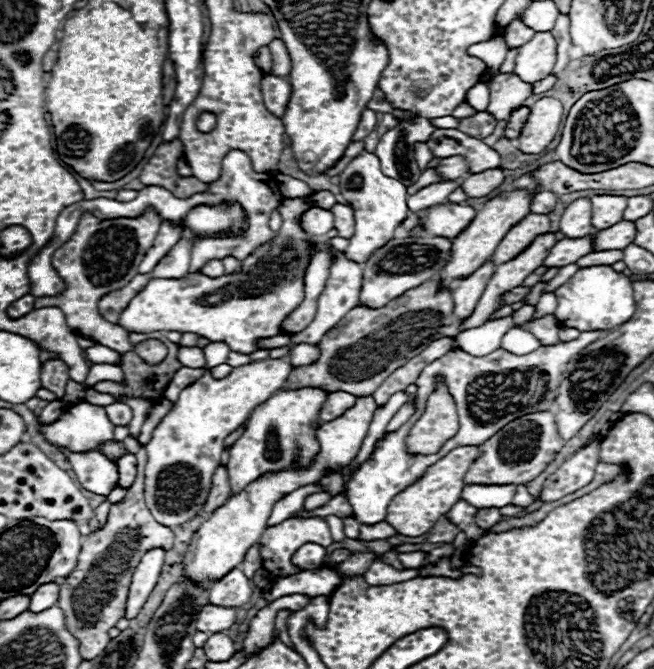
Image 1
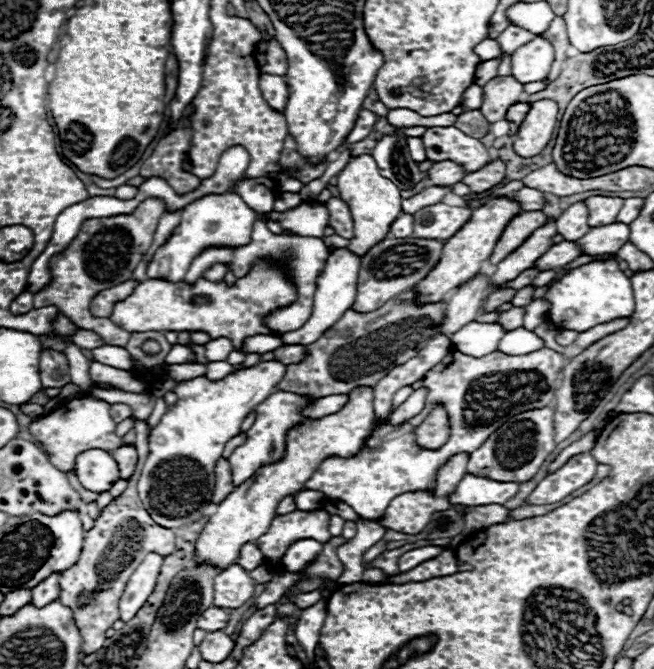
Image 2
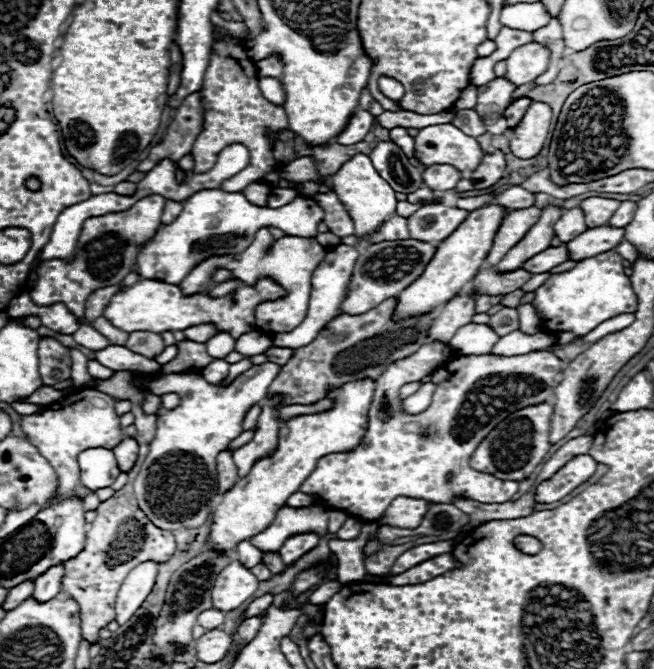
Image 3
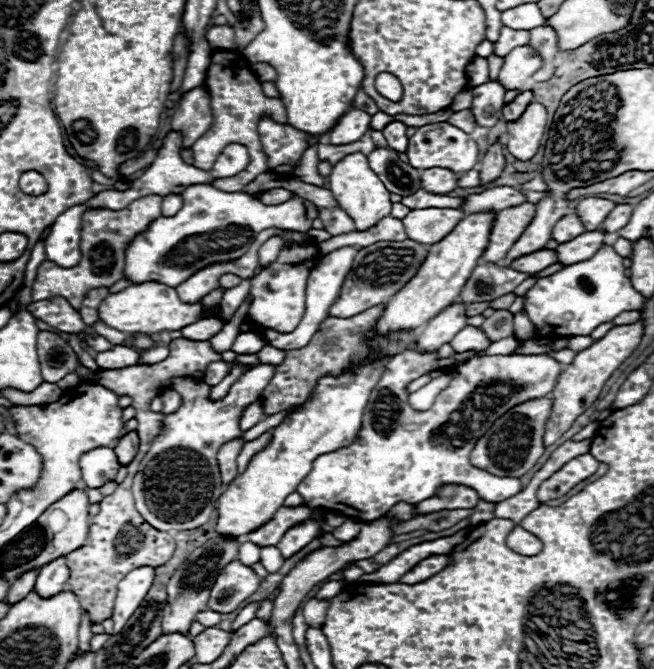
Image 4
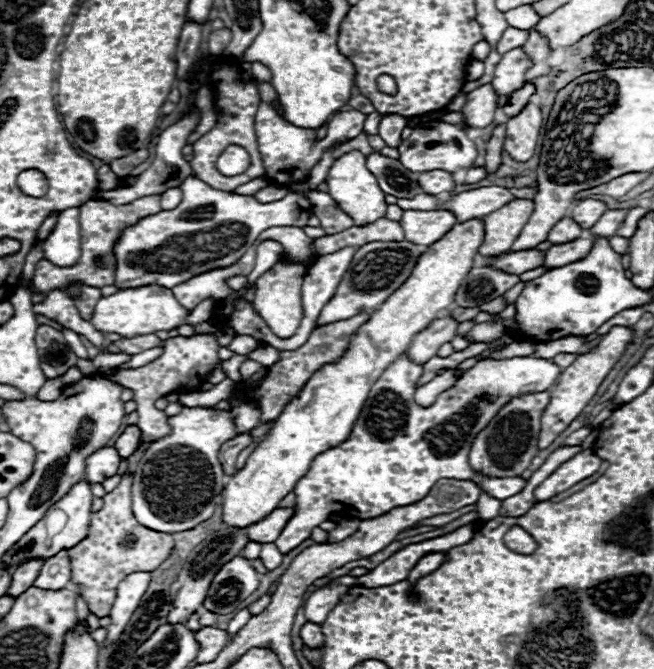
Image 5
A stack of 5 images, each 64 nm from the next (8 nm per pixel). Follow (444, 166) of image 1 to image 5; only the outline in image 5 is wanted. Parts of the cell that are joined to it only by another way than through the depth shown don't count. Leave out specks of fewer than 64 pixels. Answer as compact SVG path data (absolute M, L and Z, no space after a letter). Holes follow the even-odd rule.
M422 172L418 184L426 194L434 194L434 196L442 192L450 192L456 186L450 172Z

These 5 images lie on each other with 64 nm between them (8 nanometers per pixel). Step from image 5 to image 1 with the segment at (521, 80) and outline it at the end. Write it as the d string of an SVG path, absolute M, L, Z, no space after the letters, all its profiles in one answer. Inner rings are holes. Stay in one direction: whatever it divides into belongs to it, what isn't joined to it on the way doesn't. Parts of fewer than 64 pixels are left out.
M536 32L534 40L518 48L514 74L518 74L524 82L534 84L552 74L554 64L556 64L556 40L552 32Z

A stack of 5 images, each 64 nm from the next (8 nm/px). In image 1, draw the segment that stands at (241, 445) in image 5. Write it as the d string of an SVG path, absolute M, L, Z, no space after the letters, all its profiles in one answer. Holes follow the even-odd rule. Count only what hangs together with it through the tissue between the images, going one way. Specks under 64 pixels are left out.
M218 466L216 472L214 472L214 480L212 480L210 496L206 498L206 504L202 506L202 510L204 510L204 512L214 512L214 510L220 508L228 498L230 498L228 472L226 472L224 466Z

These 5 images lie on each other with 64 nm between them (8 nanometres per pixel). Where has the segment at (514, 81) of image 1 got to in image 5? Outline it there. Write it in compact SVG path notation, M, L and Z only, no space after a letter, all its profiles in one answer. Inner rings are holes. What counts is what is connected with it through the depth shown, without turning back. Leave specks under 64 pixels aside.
M484 84L468 94L468 104L462 108L470 128L486 128L496 120L498 94L492 84Z

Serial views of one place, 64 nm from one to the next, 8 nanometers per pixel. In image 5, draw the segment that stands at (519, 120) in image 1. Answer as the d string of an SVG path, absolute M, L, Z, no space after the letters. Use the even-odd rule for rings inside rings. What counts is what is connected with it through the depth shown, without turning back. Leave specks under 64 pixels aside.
M526 84L526 86L522 86L520 90L514 90L514 92L510 94L508 104L502 108L504 114L506 114L508 118L512 118L512 116L516 116L518 112L522 112L522 108L530 102L530 96L532 96L532 94L534 94L534 86L532 86L532 84Z

